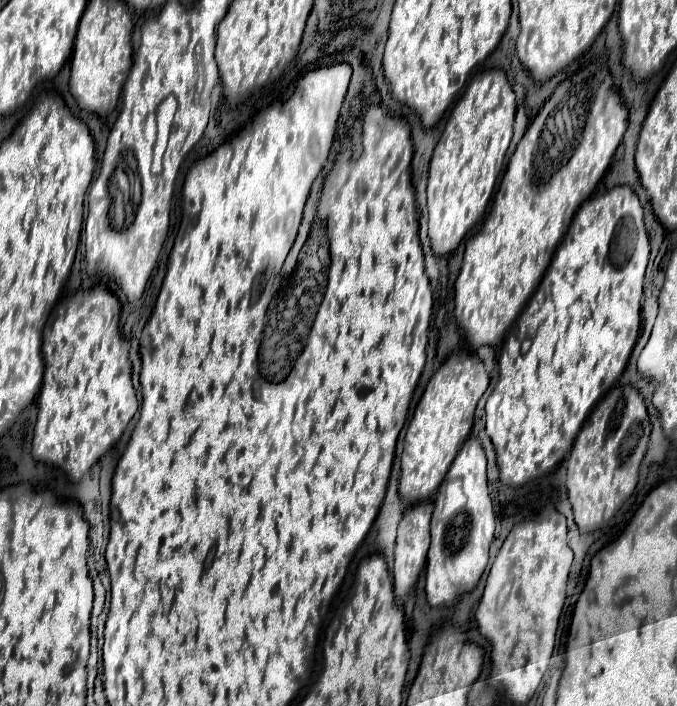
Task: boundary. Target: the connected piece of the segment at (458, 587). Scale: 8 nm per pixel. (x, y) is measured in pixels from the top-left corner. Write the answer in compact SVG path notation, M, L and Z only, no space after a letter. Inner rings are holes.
M470 437L462 445L460 453L456 455L442 487L438 489L436 501L434 501L434 515L432 515L432 543L428 551L428 563L426 563L426 599L430 605L450 605L458 599L460 593L472 591L476 583L480 581L480 575L484 573L488 565L488 547L494 541L494 511L492 511L492 499L488 495L488 483L486 483L486 457L480 439ZM454 479L462 481L462 491L466 495L464 507L452 515L444 517L444 483L450 483Z

